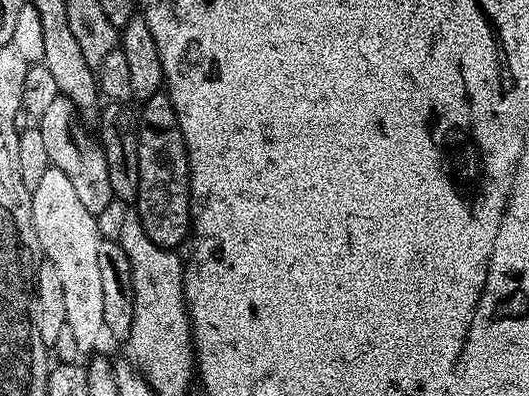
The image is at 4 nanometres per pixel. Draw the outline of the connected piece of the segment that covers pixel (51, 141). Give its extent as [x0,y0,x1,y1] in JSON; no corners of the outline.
[37,95,113,217]

